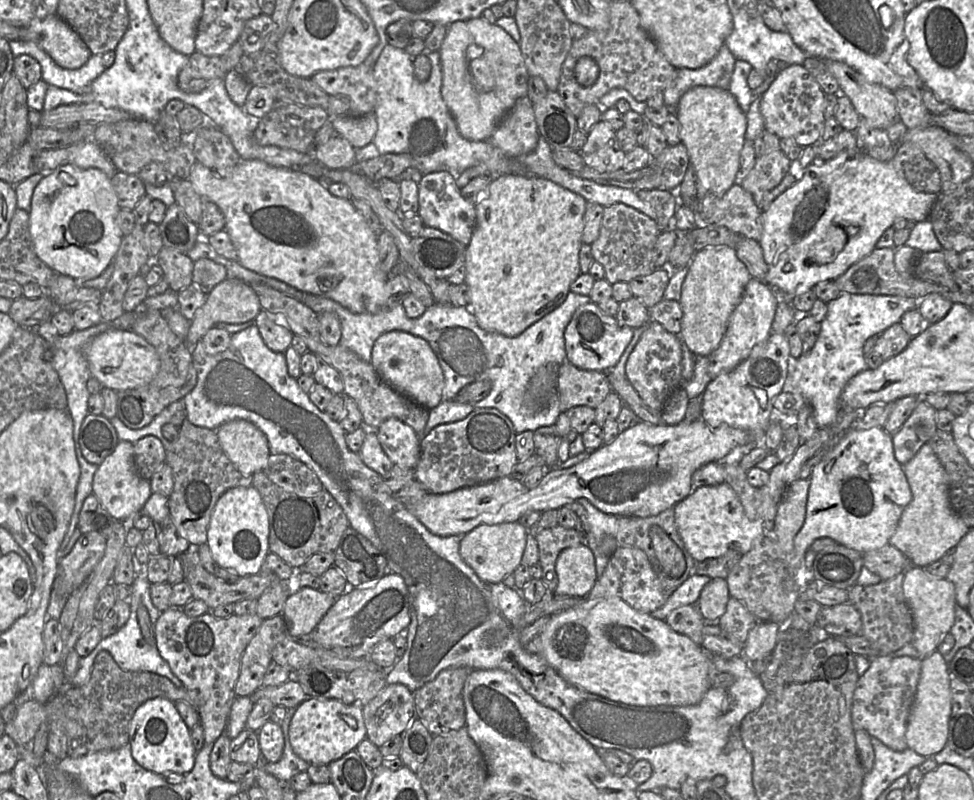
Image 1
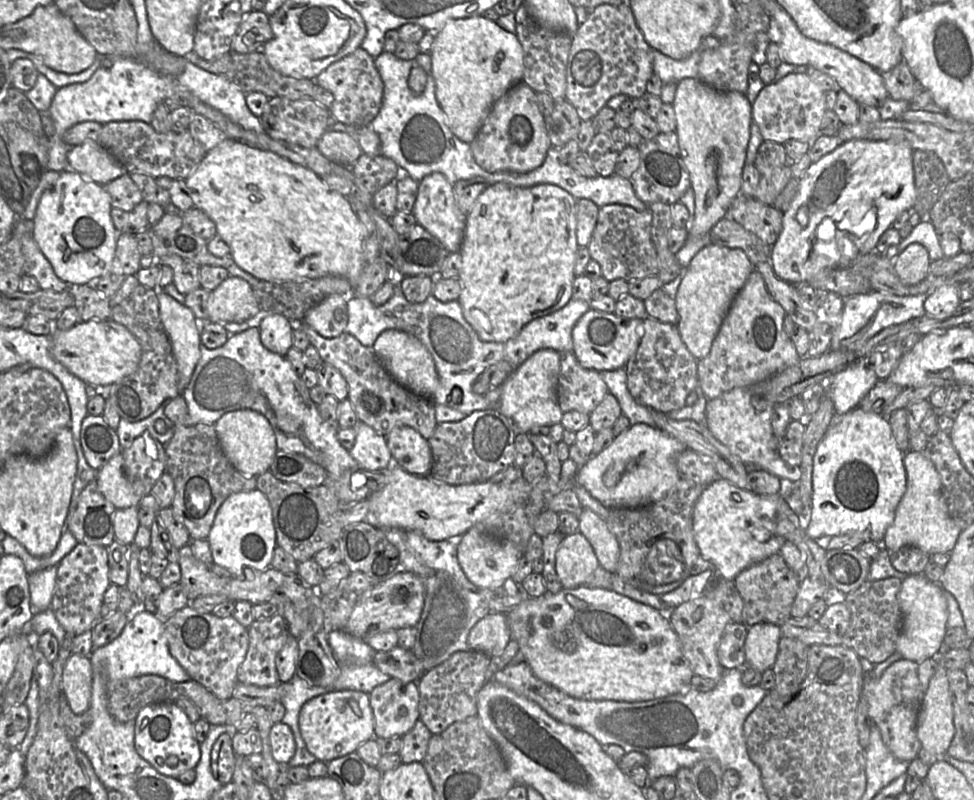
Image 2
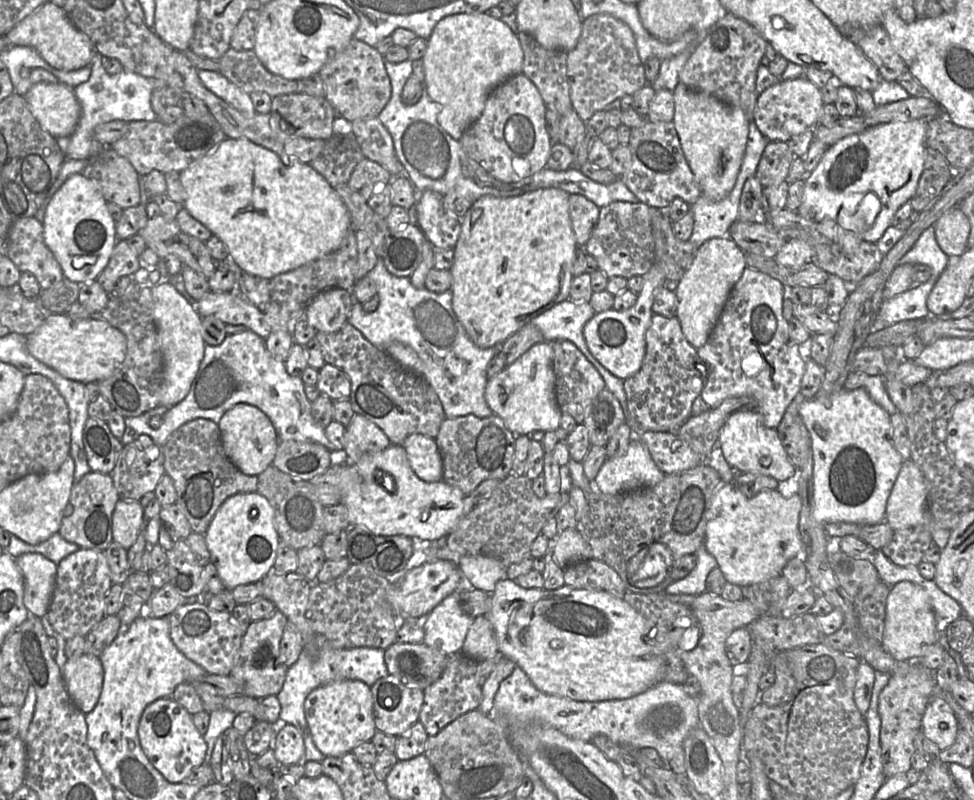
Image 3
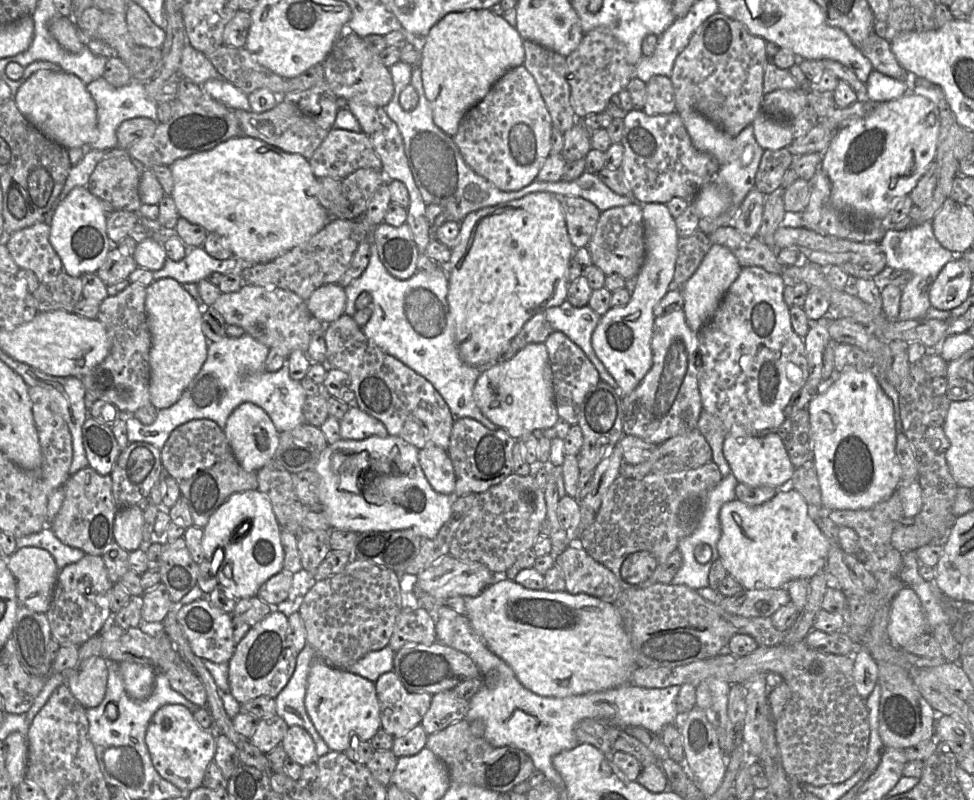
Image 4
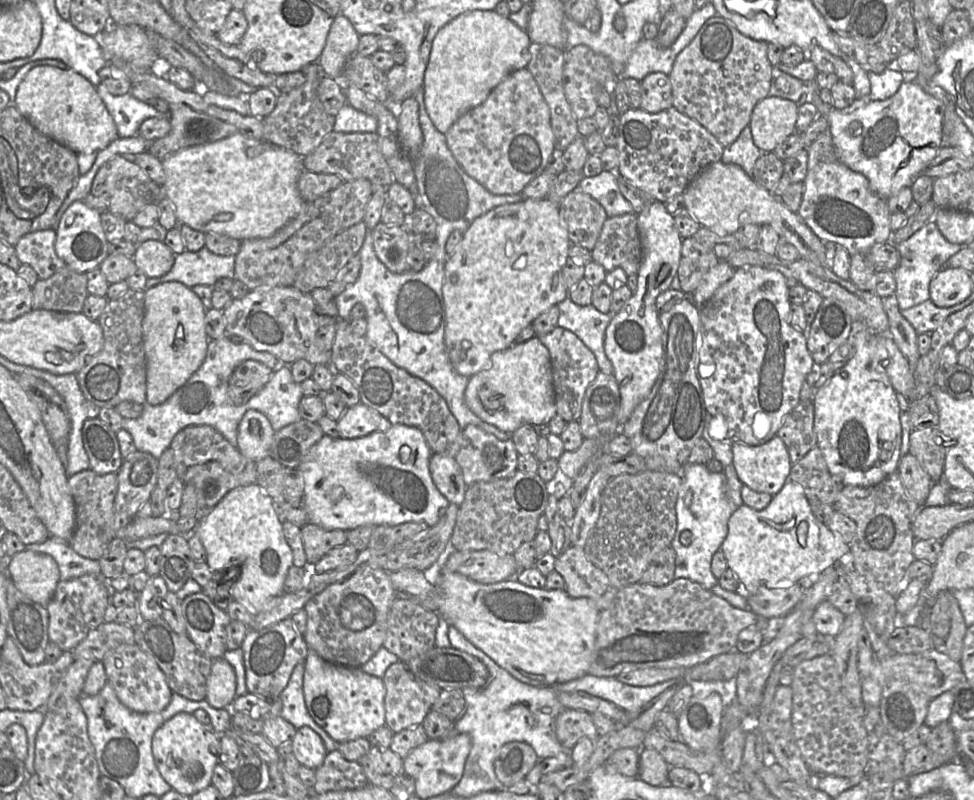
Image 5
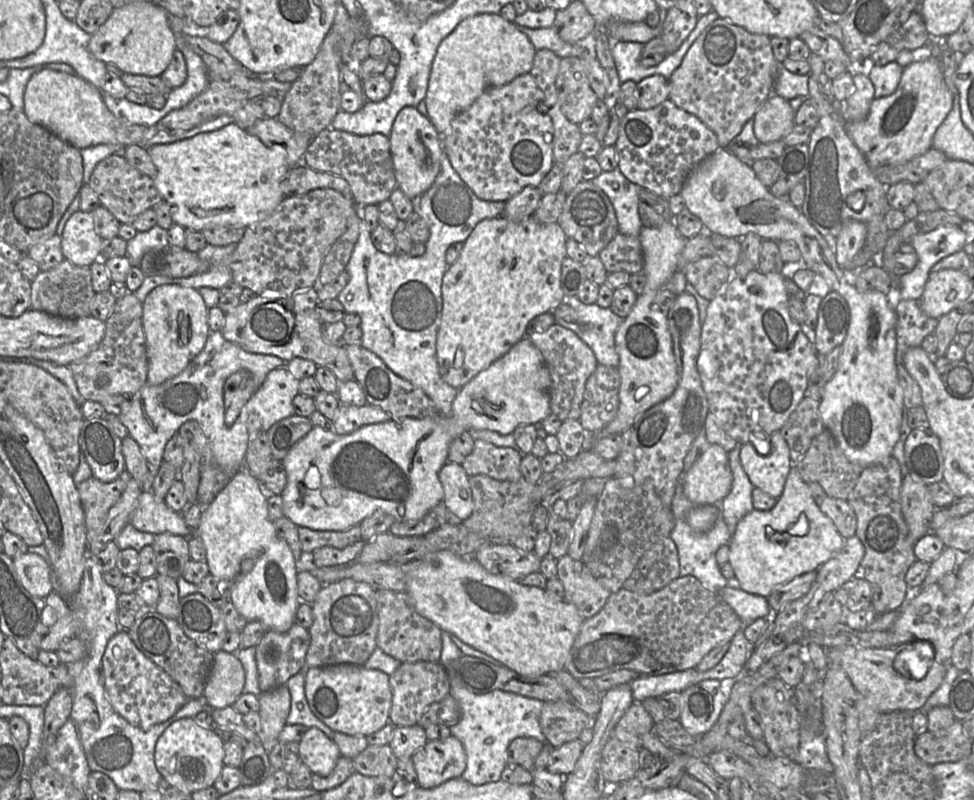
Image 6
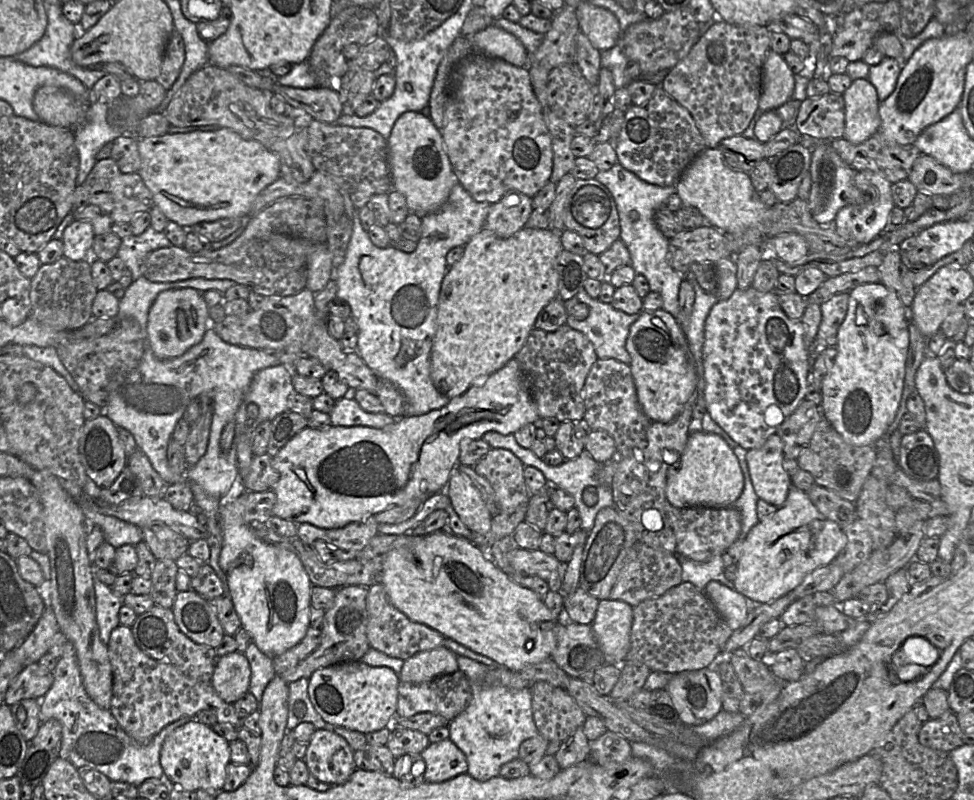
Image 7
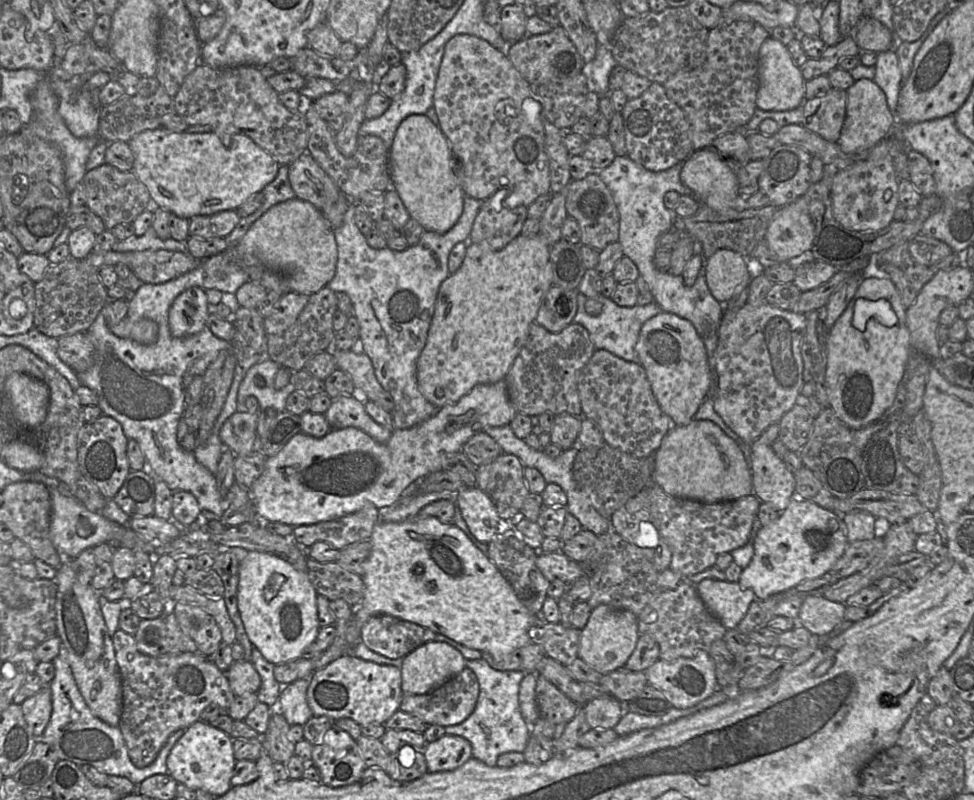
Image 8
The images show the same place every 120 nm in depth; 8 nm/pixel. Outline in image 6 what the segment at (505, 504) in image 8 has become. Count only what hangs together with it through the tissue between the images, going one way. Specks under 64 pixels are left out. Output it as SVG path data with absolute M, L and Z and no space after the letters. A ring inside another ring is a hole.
M477 439L474 442L472 452L464 459L461 464L468 476L486 475L499 481L519 481L524 478L520 465L522 459L521 451L510 447L497 447L484 440Z

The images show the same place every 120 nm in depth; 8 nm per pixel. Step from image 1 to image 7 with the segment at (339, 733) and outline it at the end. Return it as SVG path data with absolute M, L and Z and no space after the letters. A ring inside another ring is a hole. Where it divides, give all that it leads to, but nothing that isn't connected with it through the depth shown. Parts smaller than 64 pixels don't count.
M344 662L314 671L308 679L308 696L325 722L366 734L390 727L396 715L399 682L399 675L388 667Z

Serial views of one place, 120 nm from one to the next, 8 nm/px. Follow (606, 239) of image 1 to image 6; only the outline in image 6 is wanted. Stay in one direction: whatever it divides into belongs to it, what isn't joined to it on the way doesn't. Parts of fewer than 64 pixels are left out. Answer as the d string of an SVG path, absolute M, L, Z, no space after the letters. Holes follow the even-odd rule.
M618 232L598 257L608 273L625 271L635 274L643 271L643 251L638 237Z

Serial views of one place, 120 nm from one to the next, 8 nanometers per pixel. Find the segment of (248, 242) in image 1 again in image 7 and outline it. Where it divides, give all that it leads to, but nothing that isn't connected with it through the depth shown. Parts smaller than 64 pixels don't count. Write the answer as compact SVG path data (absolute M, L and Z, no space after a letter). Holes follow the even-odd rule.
M228 128L142 138L138 140L138 150L141 158L138 173L153 194L154 204L169 221L176 222L185 229L203 221L249 217L258 194L280 176L280 160L273 151L256 140L242 138Z

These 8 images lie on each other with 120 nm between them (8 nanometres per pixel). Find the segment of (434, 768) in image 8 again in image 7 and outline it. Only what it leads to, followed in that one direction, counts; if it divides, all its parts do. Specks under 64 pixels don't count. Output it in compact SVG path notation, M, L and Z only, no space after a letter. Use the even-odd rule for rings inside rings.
M449 738L429 743L420 755L425 762L425 782L440 783L467 772L465 754Z

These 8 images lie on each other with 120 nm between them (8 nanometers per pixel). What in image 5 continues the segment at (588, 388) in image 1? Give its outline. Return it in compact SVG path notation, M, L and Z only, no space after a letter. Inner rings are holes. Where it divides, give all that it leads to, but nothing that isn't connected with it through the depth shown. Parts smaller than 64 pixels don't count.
M557 326L538 338L550 354L557 415L567 423L578 421L586 389L600 371L597 360L592 351L574 333L565 328Z

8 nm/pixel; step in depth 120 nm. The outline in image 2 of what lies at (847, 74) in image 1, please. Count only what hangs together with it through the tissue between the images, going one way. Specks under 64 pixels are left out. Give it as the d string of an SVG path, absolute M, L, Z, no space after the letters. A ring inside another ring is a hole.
M782 7L777 8L774 15L770 18L776 22L781 32L781 40L778 46L783 62L793 65L811 66L826 73L835 79L841 89L858 104L878 107L889 97L882 74L866 62L835 46L807 38L799 31L794 20Z

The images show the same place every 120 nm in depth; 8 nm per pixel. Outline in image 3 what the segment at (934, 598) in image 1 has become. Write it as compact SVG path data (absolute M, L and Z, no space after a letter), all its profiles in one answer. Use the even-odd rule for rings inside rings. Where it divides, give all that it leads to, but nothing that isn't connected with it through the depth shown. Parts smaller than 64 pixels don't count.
M901 581L892 586L886 603L882 645L898 661L918 661L924 649L939 640L936 620L927 591L920 585Z

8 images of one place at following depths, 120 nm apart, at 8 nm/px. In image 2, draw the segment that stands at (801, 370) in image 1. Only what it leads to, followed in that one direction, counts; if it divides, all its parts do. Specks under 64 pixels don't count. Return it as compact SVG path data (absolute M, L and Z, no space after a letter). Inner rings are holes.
M870 291L865 294L856 294L844 299L841 321L836 327L831 327L832 335L830 340L830 350L860 350L865 343L881 330L893 325L906 322L912 318L924 316L924 302L928 295L917 294L908 296L897 296L889 293ZM855 361L830 375L825 382L825 394L832 400L836 414L844 414L859 405L879 378L863 361Z

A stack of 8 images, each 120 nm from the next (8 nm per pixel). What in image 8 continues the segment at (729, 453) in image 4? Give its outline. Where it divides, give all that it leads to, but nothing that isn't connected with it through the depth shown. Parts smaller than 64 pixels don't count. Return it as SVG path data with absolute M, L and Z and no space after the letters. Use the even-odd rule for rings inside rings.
M779 423L770 425L750 445L753 494L761 502L783 512L795 496L795 476L773 450Z

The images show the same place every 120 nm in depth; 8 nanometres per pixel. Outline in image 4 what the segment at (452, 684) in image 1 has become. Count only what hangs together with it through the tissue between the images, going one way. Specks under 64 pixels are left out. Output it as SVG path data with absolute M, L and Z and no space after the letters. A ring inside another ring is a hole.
M453 690L432 695L431 705L420 725L428 735L437 733L465 718L469 701L458 697Z

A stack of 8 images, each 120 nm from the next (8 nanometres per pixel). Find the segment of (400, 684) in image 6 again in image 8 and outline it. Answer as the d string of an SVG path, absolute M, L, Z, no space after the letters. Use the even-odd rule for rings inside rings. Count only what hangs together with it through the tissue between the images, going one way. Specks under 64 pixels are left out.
M465 668L427 694L403 695L399 710L420 718L427 725L439 725L445 728L466 720L474 711L478 697L479 683L477 677L472 670Z

